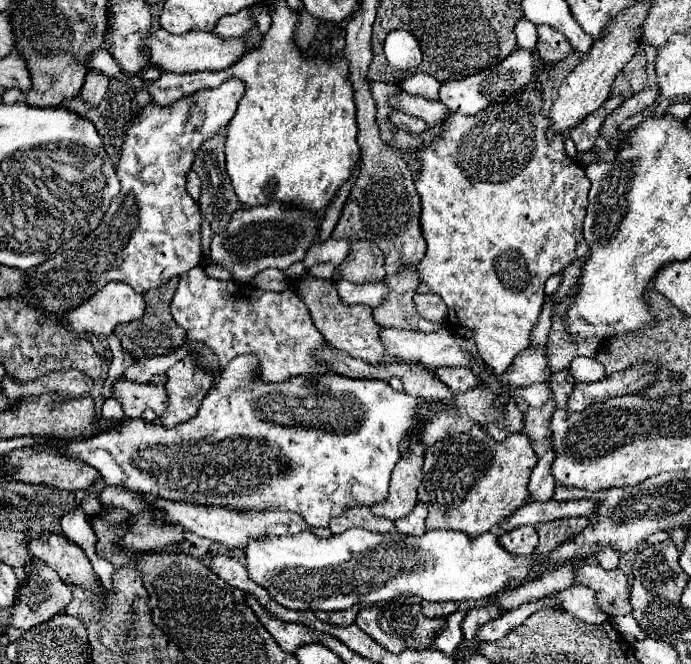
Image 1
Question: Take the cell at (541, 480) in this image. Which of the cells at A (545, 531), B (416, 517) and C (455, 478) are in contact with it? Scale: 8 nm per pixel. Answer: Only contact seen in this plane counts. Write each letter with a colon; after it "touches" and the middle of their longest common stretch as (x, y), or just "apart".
A: apart
B: apart
C: touches (529, 480)

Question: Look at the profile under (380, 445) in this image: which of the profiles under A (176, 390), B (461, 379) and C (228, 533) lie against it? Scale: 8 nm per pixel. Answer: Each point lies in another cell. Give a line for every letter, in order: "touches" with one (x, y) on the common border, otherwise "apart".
A: touches (191, 417)
B: touches (468, 390)
C: touches (233, 507)

